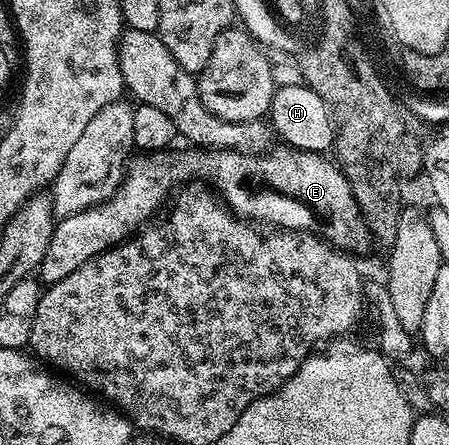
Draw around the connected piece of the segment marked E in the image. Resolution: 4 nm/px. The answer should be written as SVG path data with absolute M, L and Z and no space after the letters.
M193 146L183 149L183 152L167 150L135 155L112 198L80 214L59 219L54 226L52 242L48 242L48 254L42 259L41 283L49 286L60 282L93 256L130 239L162 203L167 203L175 189L191 182L205 182L235 216L247 222L263 220L270 224L266 226L291 232L317 229L326 243L351 254L364 247L366 240L368 244L366 221L358 210L350 179L329 155L289 146L274 146L259 153L216 152Z

